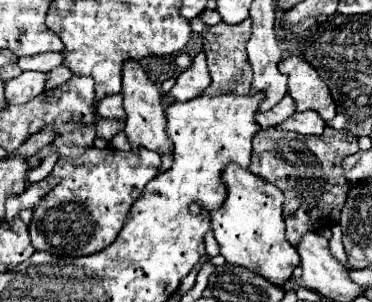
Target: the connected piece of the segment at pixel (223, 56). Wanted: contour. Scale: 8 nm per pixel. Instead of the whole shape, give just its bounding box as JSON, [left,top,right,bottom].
[204,20,252,94]

